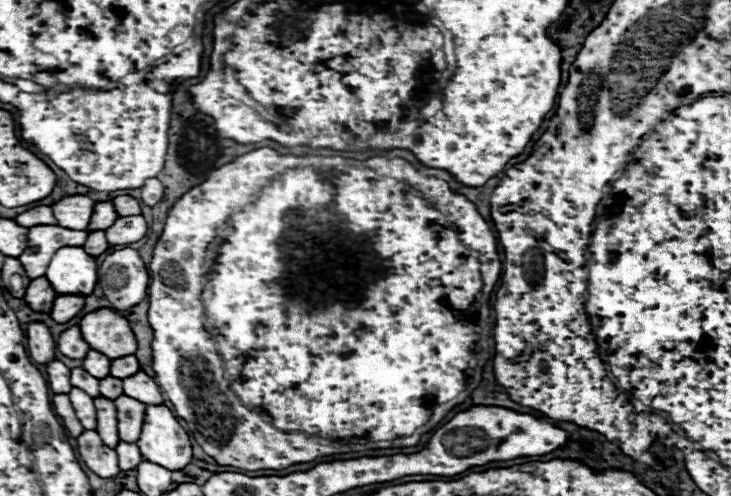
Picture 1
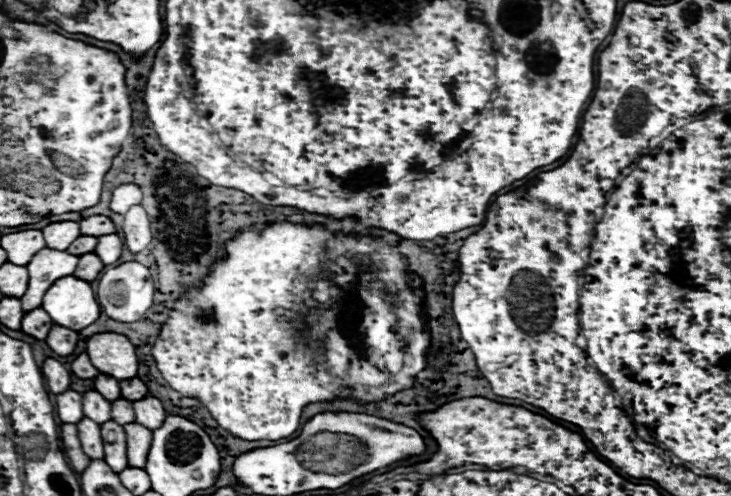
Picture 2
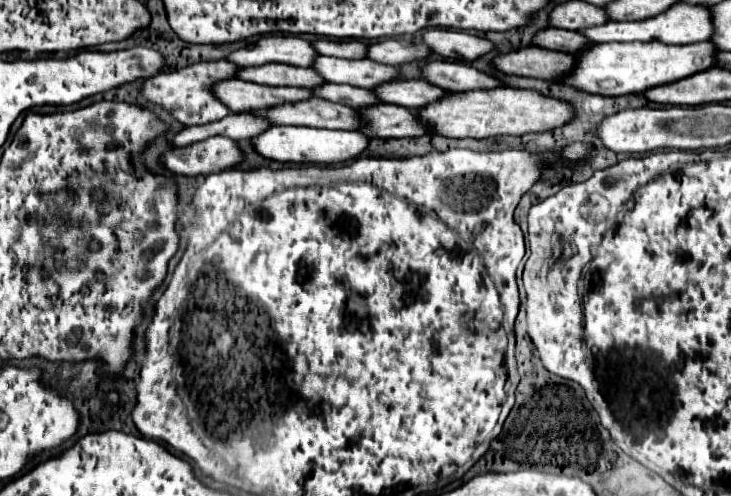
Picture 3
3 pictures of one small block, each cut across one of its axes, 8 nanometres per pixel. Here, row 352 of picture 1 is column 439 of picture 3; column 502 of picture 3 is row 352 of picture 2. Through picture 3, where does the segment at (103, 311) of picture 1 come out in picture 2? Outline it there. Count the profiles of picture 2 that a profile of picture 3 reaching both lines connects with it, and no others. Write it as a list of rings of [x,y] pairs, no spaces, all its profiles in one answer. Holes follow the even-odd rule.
[[[94,334],[86,344],[86,352],[100,374],[112,376],[116,380],[136,378],[138,374],[138,358],[134,352],[134,344],[122,334]]]

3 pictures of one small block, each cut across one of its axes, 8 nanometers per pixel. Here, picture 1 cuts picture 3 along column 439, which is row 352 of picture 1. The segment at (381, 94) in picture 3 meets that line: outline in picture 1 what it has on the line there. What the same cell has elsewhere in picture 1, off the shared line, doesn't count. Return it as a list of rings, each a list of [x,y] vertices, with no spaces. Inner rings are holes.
[[[90,350],[88,354],[86,354],[86,358],[84,358],[84,364],[82,364],[82,368],[88,372],[88,374],[92,374],[94,378],[104,378],[104,376],[108,376],[110,374],[110,358],[106,358],[104,354],[98,354],[96,350]]]

